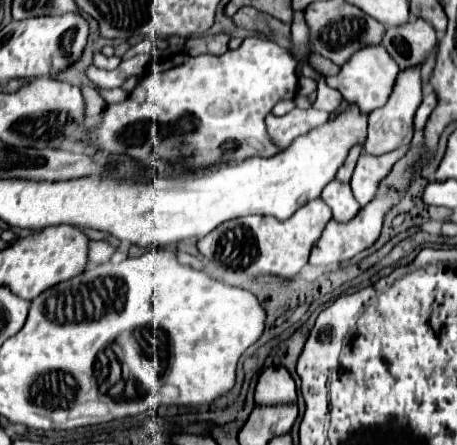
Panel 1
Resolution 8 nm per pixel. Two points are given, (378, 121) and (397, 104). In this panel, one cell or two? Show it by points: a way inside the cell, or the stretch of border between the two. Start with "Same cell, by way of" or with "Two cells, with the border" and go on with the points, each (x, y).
Same cell, by way of (392, 115)

